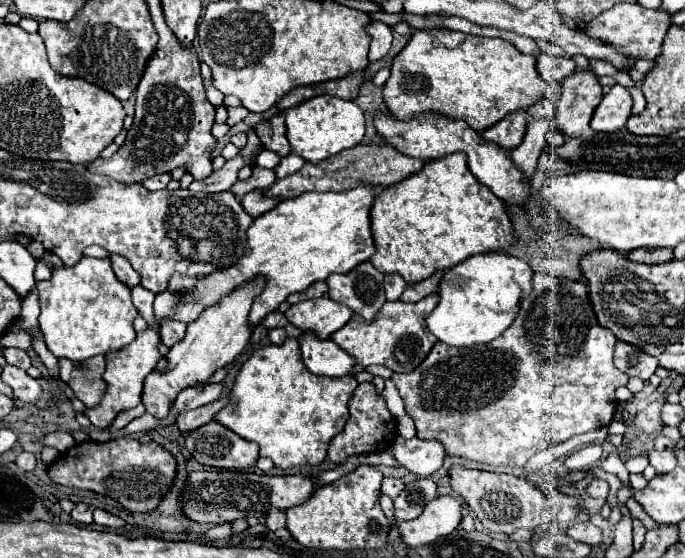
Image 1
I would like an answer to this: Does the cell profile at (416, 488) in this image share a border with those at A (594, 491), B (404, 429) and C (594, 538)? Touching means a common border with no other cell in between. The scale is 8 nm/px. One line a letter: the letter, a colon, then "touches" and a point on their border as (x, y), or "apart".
A: apart
B: apart
C: apart

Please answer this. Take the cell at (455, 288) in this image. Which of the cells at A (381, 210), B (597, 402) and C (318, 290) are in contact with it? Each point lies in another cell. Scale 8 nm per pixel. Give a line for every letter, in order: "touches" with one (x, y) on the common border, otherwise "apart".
A: touches (473, 254)
B: touches (502, 332)
C: apart

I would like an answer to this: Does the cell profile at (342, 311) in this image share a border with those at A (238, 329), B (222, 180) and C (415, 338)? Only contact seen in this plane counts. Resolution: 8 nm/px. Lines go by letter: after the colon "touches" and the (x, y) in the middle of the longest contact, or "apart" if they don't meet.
A: apart
B: apart
C: touches (341, 327)

